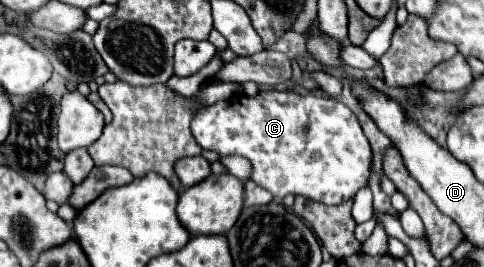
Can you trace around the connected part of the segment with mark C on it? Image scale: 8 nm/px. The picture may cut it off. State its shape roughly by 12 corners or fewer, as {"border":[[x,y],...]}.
{"border":[[259,90],[193,114],[203,150],[335,206],[371,146],[335,98]]}

